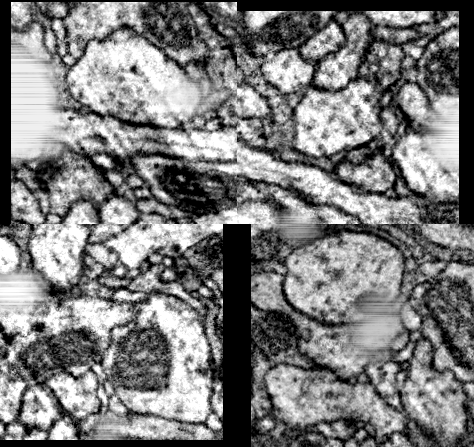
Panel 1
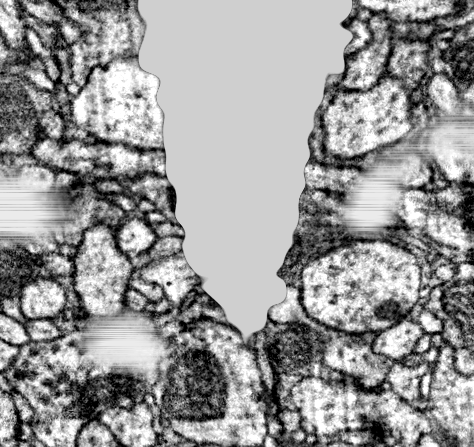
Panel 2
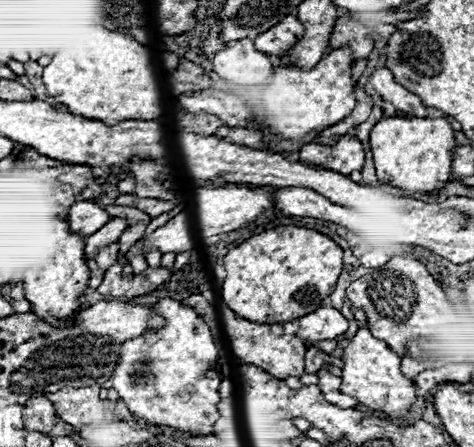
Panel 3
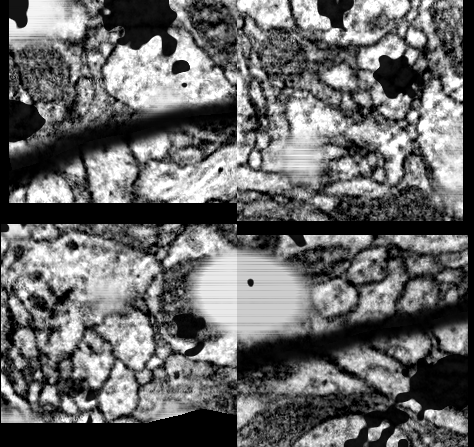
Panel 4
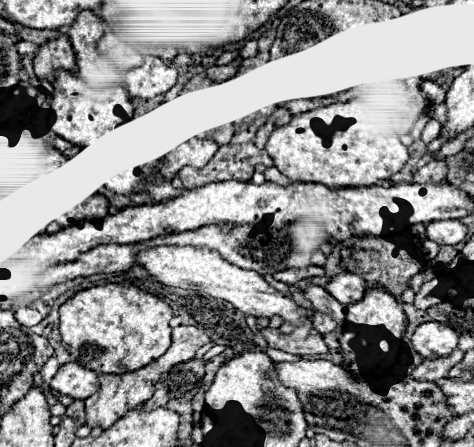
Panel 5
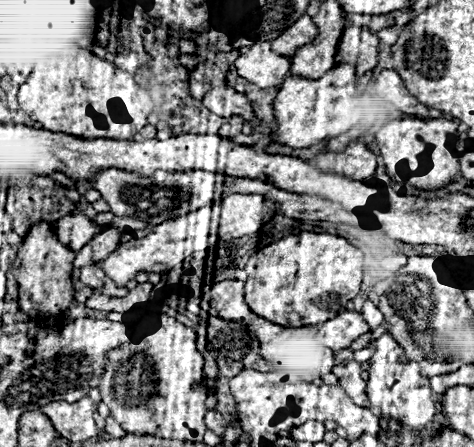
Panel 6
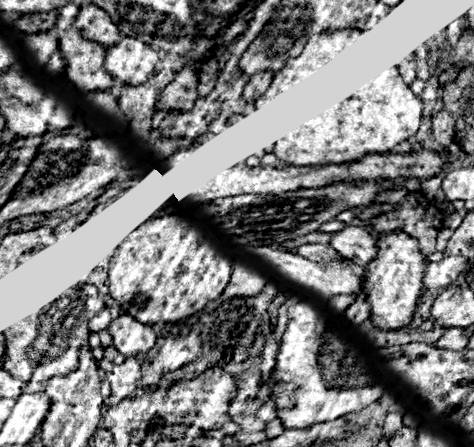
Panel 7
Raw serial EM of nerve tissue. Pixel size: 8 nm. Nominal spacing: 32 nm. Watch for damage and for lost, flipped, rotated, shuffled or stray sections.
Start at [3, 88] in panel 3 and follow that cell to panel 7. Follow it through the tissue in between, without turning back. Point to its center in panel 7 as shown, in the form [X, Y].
[442, 124]

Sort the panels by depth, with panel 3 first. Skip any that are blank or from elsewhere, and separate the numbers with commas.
3, 5, 6, 1, 2, 7, 4

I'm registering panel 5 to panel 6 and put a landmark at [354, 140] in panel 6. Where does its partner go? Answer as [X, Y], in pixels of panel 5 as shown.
[55, 149]

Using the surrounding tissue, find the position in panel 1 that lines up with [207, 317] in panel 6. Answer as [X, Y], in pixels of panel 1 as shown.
[217, 302]

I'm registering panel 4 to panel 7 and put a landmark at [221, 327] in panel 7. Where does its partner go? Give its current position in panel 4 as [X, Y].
[295, 55]

